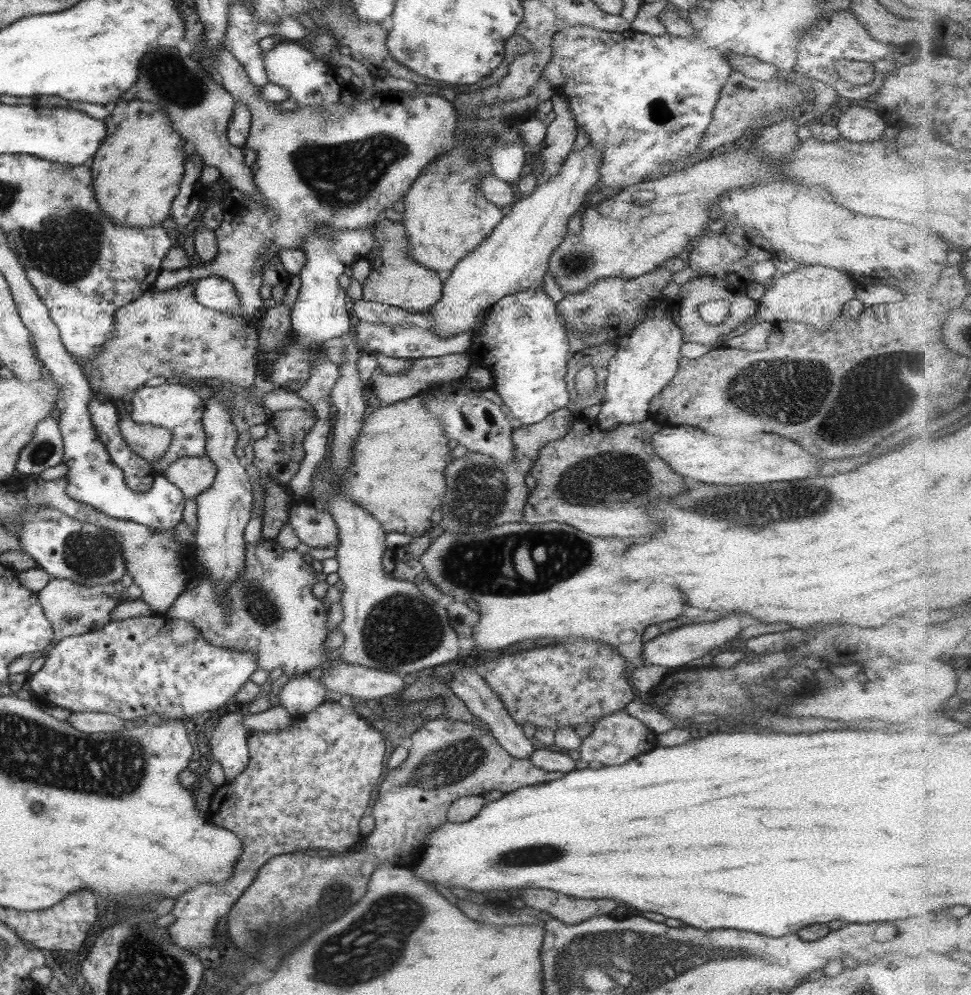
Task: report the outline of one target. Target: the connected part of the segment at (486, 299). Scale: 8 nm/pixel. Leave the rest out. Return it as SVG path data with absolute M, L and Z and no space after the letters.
M588 142L580 150L567 154L567 159L561 163L563 167L559 169L559 173L550 177L542 177L529 196L515 199L483 244L477 245L473 251L459 259L450 270L451 274L442 284L440 299L427 312L434 336L443 340L469 332L477 313L483 311L483 308L494 305L495 301L511 293L520 293L523 289L539 288L543 285L542 280L546 273L548 258L566 235L567 225L565 224L573 212L583 204L585 192L599 183L599 171L597 171L599 160L601 160L601 152Z

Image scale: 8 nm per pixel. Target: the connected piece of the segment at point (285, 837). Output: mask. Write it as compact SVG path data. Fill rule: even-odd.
M327 701L321 703L317 708L313 708L311 712L307 714L301 714L301 716L293 716L291 724L287 728L279 728L279 730L269 730L269 732L251 732L248 734L247 739L248 760L249 764L233 778L225 782L220 787L217 787L209 796L208 811L206 814L208 824L213 824L216 828L225 828L231 833L237 836L240 843L239 858L235 860L233 868L231 868L231 877L228 877L227 881L224 881L221 885L207 885L199 884L195 888L189 888L187 892L183 892L175 904L173 904L173 910L170 910L171 916L175 918L171 924L167 927L169 932L169 940L171 944L177 944L176 948L179 948L183 953L197 954L200 948L211 947L214 943L213 936L215 936L215 926L217 926L217 920L221 916L225 916L231 908L231 904L238 900L239 896L245 892L245 888L251 885L251 882L256 878L257 872L263 864L265 864L272 856L277 856L280 853L295 853L300 852L302 849L321 849L328 850L331 855L342 855L343 853L353 852L353 848L359 843L359 818L363 816L365 808L367 808L367 802L371 798L371 790L375 788L379 776L381 776L381 770L383 770L383 756L385 756L385 744L383 736L380 731L375 730L369 721L359 716L355 711L349 712L345 710L343 706L339 706L335 701Z

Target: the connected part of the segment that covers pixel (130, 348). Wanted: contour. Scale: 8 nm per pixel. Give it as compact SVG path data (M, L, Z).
M180 284L174 286L172 289L163 291L157 291L154 288L149 288L141 296L136 297L135 300L124 304L122 307L116 309L113 313L113 330L108 340L99 348L94 358L88 362L88 360L75 359L76 364L79 366L81 373L87 380L88 386L92 392L101 392L101 395L108 397L111 400L123 400L130 396L130 394L143 387L143 383L149 381L150 378L155 376L165 377L167 381L174 381L175 379L181 380L197 380L198 382L204 379L217 378L219 382L231 382L235 386L241 386L241 388L249 388L254 381L254 375L256 374L256 349L258 346L258 328L256 322L251 318L247 319L243 316L233 316L229 313L222 313L205 308L202 304L197 303L193 296L193 286L191 284Z

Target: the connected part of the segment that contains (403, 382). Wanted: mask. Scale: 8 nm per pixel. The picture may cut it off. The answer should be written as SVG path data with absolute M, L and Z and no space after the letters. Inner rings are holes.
M451 354L443 355L436 358L419 358L411 359L410 366L402 370L400 374L382 374L380 368L373 370L371 377L367 379L365 387L371 386L373 394L377 396L382 405L391 405L398 401L403 401L413 396L419 395L419 392L427 390L427 385L435 381L455 381L465 379L469 366L473 363L467 355Z

